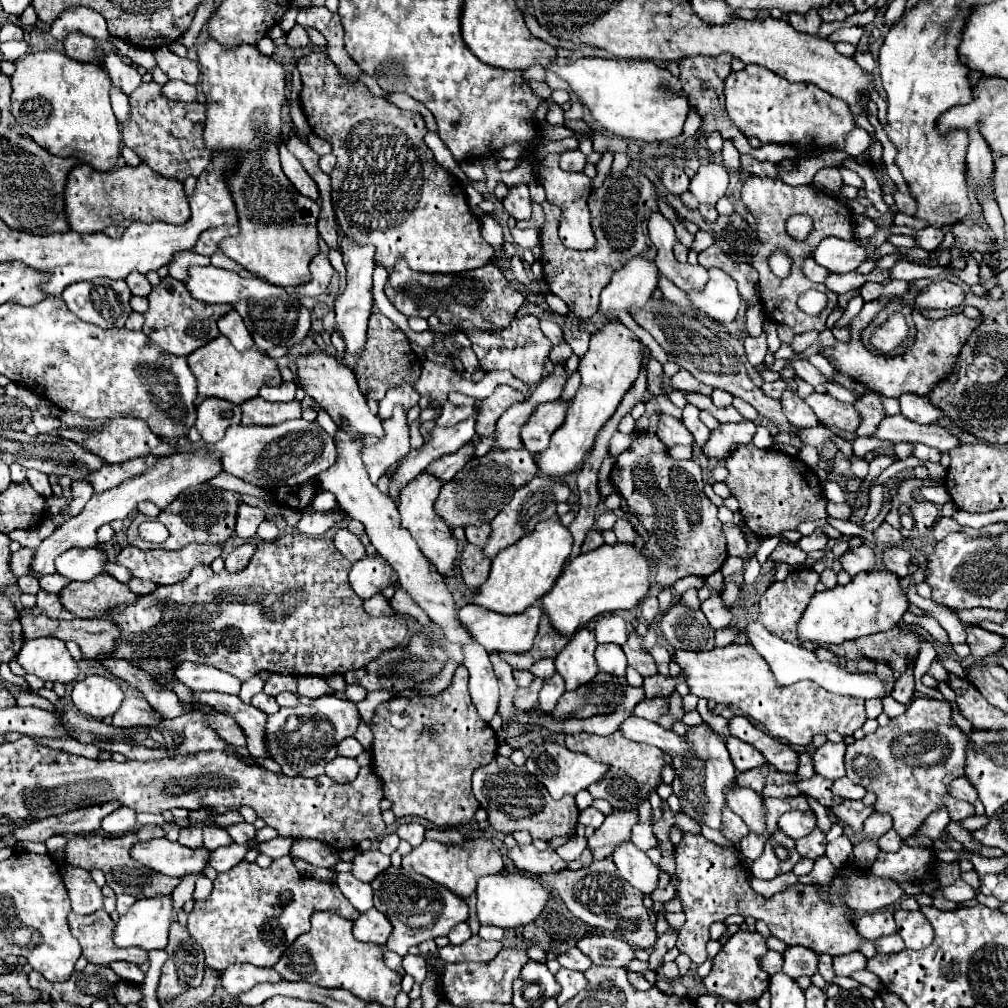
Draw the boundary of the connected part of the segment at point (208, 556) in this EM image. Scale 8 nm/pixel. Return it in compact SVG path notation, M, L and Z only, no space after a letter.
M129 545L117 555L117 565L127 567L133 573L133 577L151 579L159 585L173 585L173 583L189 577L193 565L211 565L211 561L217 559L219 555L221 555L221 545L187 545L185 549L179 549L179 551L165 551L165 549L141 551L141 549Z

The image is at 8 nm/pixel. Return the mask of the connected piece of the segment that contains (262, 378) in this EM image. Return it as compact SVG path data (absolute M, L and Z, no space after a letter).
M223 335L213 339L209 345L203 345L201 349L197 349L197 353L191 353L187 357L187 363L197 379L197 405L207 397L225 399L239 405L247 399L257 397L263 385L279 385L283 381L279 375L277 363L271 357L267 357L265 353L259 353L257 349L237 351L231 345L231 341Z

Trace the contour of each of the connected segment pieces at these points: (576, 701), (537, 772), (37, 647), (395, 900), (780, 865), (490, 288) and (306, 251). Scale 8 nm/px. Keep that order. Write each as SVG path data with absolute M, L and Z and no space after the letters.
M597 673L593 681L577 687L575 691L565 691L557 709L549 715L557 719L585 719L593 715L609 715L615 709L633 711L633 707L643 699L643 689L621 685L609 673Z
M543 741L533 749L533 753L527 757L525 767L529 773L533 773L549 791L553 799L561 799L563 795L577 795L579 791L587 789L593 781L599 781L603 773L607 771L605 765L593 761L591 757L583 753L573 753L565 745L559 745L555 741Z
M55 637L25 641L17 653L17 661L27 673L33 673L49 683L71 683L79 675L77 661L71 657L65 643Z
M389 867L371 883L371 887L375 909L379 909L393 925L387 947L401 957L405 957L409 947L419 945L427 939L435 939L439 935L447 935L455 925L467 921L469 917L465 897L457 897L453 891L429 881L425 875L419 875L415 871Z
M777 829L765 843L765 851L761 853L761 857L753 861L751 873L759 879L773 879L779 873L791 871L799 859L801 857L795 851L795 841L789 835L781 833L781 829Z
M397 261L385 283L385 295L393 307L407 317L419 315L427 319L429 315L437 315L441 323L463 333L471 329L499 331L509 327L517 309L525 301L525 297L515 291L503 273L491 263L465 273L417 273L409 269L405 261Z
M209 39L197 45L201 65L201 89L207 99L205 145L211 151L239 151L241 167L227 179L239 213L239 235L221 241L221 251L243 265L247 271L263 277L279 287L297 287L311 281L309 261L319 253L317 217L319 203L303 197L291 181L283 175L279 165L277 141L281 139L281 105L285 101L285 69L281 63L265 57L255 45L237 45L237 49L223 49L221 43Z

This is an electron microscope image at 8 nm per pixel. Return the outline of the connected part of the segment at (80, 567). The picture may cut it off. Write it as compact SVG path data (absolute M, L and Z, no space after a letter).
M69 549L57 557L57 573L73 581L91 581L97 573L103 573L107 555L103 549Z

